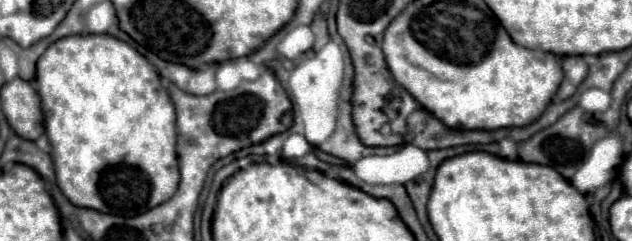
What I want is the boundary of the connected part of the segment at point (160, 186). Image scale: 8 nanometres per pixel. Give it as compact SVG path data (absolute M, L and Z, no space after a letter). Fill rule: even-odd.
M106 34L98 36L66 36L56 40L46 48L46 52L38 60L38 72L36 72L36 92L42 100L42 114L44 114L44 128L46 136L52 144L52 160L56 166L56 180L64 196L80 208L92 208L104 214L116 214L116 216L136 216L142 212L148 212L150 208L166 202L178 188L178 158L176 158L176 112L166 92L160 90L158 74L152 70L152 66L146 62L142 54L138 54L130 44L116 40Z

